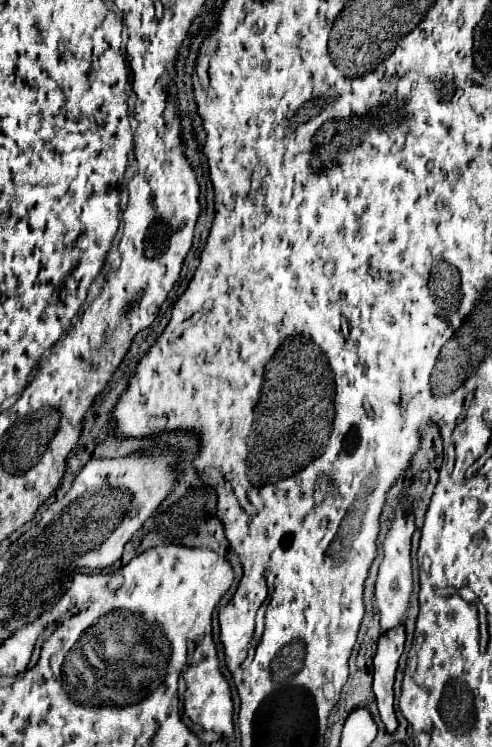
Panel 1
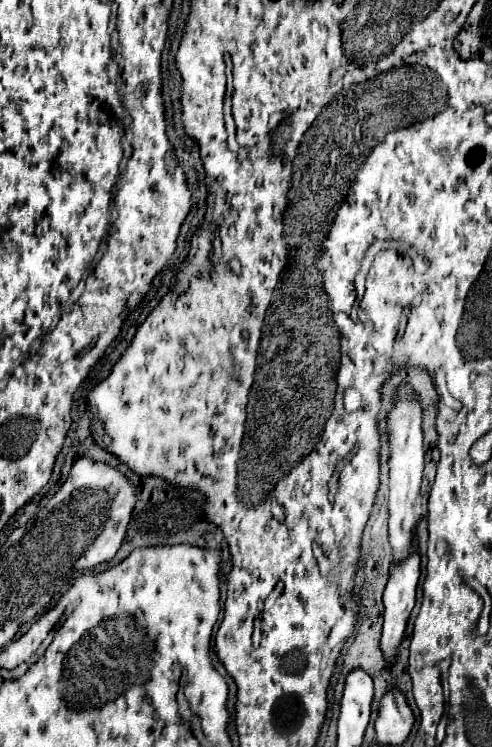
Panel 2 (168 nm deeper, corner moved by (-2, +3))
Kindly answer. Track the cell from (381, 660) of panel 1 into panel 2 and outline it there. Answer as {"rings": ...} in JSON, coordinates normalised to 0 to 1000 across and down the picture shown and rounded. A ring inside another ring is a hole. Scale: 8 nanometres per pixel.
{"rings":[[[846,731],[846,742],[837,747],[829,747],[829,752],[813,752],[813,758],[805,758],[805,752],[797,752],[793,758],[793,776],[785,782],[780,790],[780,841],[776,841],[776,873],[789,884],[801,884],[805,878],[805,865],[817,857],[829,825],[841,814],[846,806],[846,782],[854,774],[854,739]]]}

